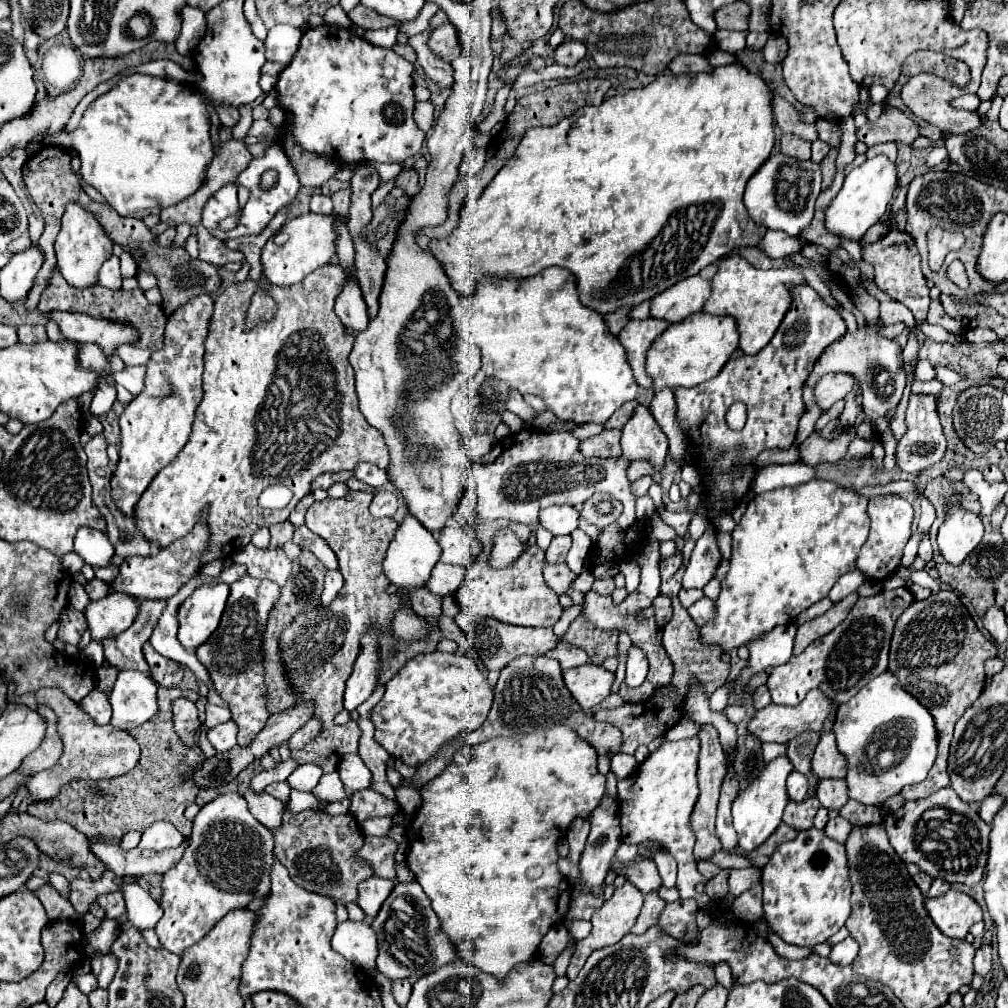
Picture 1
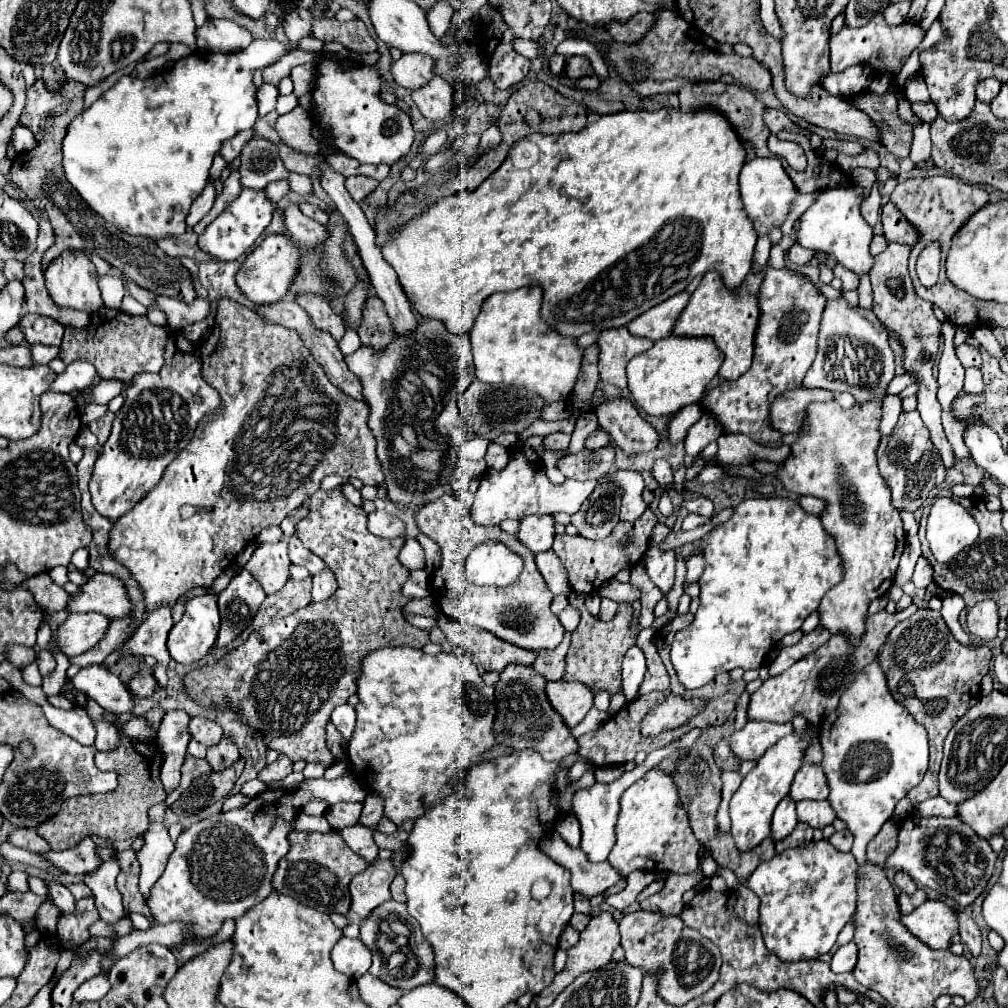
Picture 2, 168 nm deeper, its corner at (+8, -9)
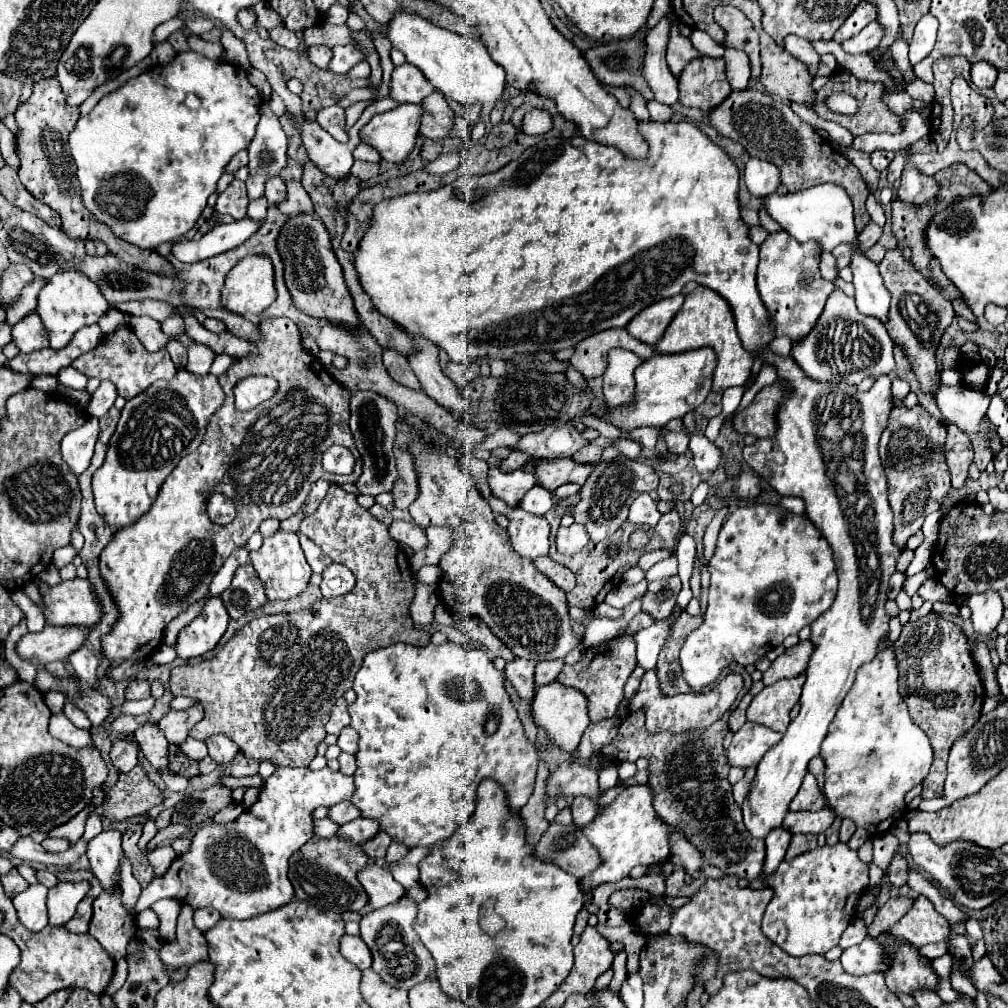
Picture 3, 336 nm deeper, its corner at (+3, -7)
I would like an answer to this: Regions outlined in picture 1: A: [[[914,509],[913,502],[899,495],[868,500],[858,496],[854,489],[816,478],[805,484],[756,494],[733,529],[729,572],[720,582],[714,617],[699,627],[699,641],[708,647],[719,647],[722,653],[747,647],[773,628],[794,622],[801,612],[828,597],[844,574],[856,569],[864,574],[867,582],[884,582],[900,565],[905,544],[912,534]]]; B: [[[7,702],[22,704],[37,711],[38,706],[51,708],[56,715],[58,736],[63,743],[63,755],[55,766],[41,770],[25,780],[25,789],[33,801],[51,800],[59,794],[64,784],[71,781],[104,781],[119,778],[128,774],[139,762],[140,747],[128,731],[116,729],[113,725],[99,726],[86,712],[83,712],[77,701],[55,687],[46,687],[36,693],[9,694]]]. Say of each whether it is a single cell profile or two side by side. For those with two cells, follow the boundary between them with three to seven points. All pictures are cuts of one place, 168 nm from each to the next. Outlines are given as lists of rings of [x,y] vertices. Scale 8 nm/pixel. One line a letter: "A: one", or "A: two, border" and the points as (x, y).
A: two, border (869, 500), (866, 505), (869, 529), (866, 540), (855, 558), (856, 568)
B: one

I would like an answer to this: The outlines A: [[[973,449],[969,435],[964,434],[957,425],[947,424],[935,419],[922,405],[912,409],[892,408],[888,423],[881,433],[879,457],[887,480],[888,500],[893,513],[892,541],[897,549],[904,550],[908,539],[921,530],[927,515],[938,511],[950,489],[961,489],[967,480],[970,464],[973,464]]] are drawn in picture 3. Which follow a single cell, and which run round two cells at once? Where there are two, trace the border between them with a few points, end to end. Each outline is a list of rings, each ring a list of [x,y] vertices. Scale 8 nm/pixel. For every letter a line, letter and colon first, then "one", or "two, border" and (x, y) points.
A: two, border (945, 423), (946, 437), (943, 455), (950, 473), (951, 487)

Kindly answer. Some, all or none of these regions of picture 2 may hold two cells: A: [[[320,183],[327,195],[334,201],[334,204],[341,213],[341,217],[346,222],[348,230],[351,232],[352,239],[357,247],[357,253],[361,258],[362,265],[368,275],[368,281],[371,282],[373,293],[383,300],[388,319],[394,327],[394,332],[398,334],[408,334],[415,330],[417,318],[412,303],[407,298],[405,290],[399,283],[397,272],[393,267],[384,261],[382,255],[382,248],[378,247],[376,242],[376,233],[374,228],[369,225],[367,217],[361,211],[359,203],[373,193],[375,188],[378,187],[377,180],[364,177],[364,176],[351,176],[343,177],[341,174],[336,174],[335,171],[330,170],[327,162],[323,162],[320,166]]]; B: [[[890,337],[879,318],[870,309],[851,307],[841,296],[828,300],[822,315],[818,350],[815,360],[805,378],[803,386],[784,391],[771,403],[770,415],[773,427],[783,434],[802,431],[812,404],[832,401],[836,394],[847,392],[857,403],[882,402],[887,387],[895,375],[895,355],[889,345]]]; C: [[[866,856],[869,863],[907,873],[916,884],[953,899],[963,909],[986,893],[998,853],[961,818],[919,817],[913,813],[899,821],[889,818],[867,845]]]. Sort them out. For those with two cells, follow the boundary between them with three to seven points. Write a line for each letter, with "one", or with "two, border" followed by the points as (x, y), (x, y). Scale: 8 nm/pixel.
A: two, border (346, 178), (343, 181), (344, 187), (358, 204)
B: two, border (803, 386), (826, 388), (836, 393)
C: two, border (898, 821), (899, 826), (895, 836), (895, 846), (883, 861), (884, 865)

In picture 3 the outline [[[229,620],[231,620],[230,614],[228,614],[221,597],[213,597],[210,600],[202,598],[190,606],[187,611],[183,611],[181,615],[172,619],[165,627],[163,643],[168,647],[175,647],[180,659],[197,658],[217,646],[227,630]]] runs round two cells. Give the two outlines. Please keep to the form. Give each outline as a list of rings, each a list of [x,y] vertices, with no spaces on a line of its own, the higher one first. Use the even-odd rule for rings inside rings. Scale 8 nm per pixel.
[[[221,597],[205,600],[200,614],[178,634],[175,643],[178,657],[190,660],[213,650],[225,634],[229,620],[230,614]]]
[[[205,598],[197,601],[197,603],[190,606],[187,611],[183,611],[181,615],[172,619],[172,621],[165,627],[163,634],[164,645],[173,648],[175,647],[179,632],[183,629],[183,627],[189,625],[197,615],[200,614],[201,610],[203,609],[203,605],[205,605]]]

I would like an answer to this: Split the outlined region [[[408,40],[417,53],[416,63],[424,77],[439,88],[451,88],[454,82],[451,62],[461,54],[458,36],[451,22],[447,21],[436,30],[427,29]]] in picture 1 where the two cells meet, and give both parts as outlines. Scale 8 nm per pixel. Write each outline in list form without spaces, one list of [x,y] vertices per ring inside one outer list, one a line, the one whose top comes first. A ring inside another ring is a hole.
[[[451,22],[430,31],[427,47],[432,54],[446,62],[454,62],[461,54],[458,36]]]
[[[427,29],[417,36],[409,38],[408,43],[417,53],[416,63],[421,67],[421,73],[424,77],[437,84],[439,88],[451,88],[454,79],[454,70],[450,62],[440,60],[439,57],[431,53],[427,47],[427,40],[430,36],[430,30]]]

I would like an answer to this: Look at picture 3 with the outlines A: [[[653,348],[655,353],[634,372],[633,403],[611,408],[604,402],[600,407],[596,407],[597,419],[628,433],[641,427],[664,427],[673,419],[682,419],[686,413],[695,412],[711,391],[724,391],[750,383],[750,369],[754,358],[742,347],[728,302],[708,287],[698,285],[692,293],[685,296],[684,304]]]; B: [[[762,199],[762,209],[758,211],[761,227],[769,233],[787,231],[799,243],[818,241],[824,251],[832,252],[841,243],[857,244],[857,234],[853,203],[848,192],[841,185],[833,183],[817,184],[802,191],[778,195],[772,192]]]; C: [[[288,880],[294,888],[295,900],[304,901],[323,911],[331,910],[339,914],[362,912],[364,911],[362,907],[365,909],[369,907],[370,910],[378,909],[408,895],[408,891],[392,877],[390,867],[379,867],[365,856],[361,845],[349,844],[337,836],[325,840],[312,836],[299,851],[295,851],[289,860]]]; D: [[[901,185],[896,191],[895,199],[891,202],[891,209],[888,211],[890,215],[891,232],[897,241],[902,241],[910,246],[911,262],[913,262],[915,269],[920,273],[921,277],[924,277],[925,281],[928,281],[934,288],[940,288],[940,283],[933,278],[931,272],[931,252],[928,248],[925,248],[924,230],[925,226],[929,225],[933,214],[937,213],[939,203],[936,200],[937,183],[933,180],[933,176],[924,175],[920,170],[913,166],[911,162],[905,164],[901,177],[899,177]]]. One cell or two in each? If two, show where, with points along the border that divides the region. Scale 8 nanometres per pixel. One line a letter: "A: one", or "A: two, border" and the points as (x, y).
A: two, border (655, 353), (674, 353), (701, 346), (709, 346), (716, 359), (712, 374), (711, 390)
B: two, border (762, 209), (773, 219), (783, 229)
C: two, border (370, 862), (356, 874), (358, 882), (366, 893), (368, 906)
D: two, border (895, 197), (916, 204), (929, 200), (936, 202)

